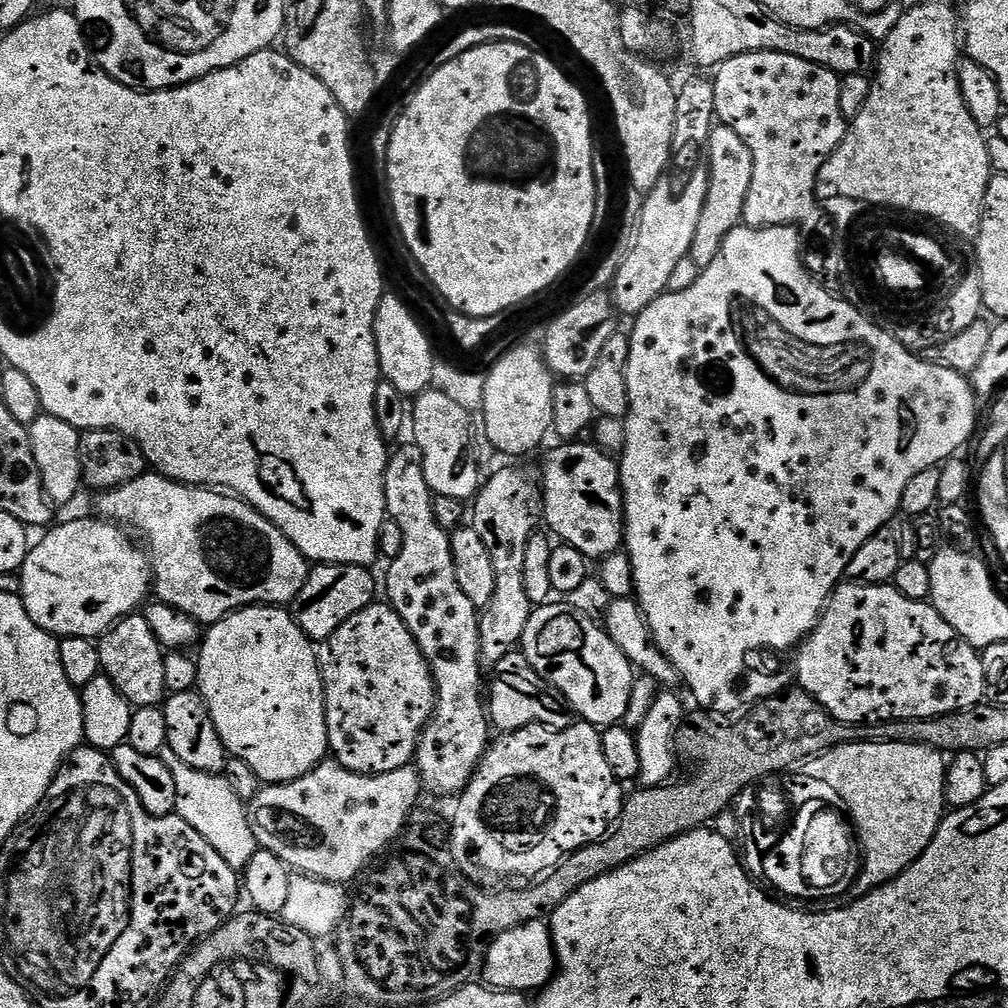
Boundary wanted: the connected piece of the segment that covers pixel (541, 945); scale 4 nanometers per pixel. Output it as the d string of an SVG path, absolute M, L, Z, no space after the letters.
M532 920L495 937L488 948L482 978L486 986L495 990L537 991L552 980L556 968L551 927L544 920Z

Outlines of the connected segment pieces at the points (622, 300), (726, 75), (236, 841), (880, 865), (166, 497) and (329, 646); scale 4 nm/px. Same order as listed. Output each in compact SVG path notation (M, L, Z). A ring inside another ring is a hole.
M700 166L677 196L672 196L668 182L662 182L653 192L647 193L640 215L640 236L611 281L612 302L623 315L625 312L629 318L639 316L646 306L650 306L650 302L654 302L654 298L667 289L674 266L688 256L690 242L694 242L694 230L698 227L698 217L702 215L707 189L708 169Z
M755 52L754 54L738 54L738 58L730 58L725 64L720 65L715 69L712 85L714 86L717 121L730 126L730 130L735 130L742 138L742 142L746 142L746 146L750 146L750 154L754 154L754 182L750 182L750 194L746 194L743 223L749 228L777 228L779 224L789 226L812 224L812 220L816 220L816 207L818 207L818 202L812 203L812 199L814 199L812 194L814 168L820 166L824 156L832 154L832 144L842 142L846 131L846 121L838 106L840 77L822 66L814 66L814 62L802 62L802 58L794 58L790 54Z
M166 746L159 749L158 755L174 774L175 815L190 822L190 826L194 826L194 830L198 830L198 834L202 834L202 838L206 838L206 842L210 842L210 846L214 846L214 850L218 850L218 854L226 858L231 868L243 870L250 862L250 858L254 858L254 854L258 851L248 821L245 801L240 800L238 794L234 794L234 790L230 790L230 782L226 782L223 775L206 774L202 770L194 770L186 766L186 762L182 762L182 758L178 758L178 754L174 754L174 750Z
M839 744L818 756L803 761L808 780L827 782L838 793L840 804L847 808L858 843L862 849L862 863L852 881L852 900L878 890L904 873L930 846L940 821L946 815L944 774L946 756L925 744Z
M148 470L145 471L143 476L134 478L134 482L126 482L126 486L118 486L114 490L103 493L99 497L99 500L99 515L101 517L107 518L121 526L127 526L129 529L137 528L138 531L144 532L145 538L148 539L146 552L150 557L150 567L154 577L155 599L164 604L169 604L170 607L177 608L178 611L184 612L201 625L214 625L223 616L229 616L232 612L249 606L291 605L295 601L296 595L302 590L302 586L308 577L310 571L309 561L305 560L304 555L285 538L282 530L275 528L261 512L253 510L244 500L231 494L225 494L223 491L213 490L207 486L197 486L195 484L180 484L176 480L167 480L165 476L160 475L155 470Z
M373 602L354 614L354 618L342 622L331 638L319 645L318 663L320 678L324 682L328 746L335 763L360 776L377 776L409 767L420 735L436 710L436 684L432 680L428 659L391 604Z

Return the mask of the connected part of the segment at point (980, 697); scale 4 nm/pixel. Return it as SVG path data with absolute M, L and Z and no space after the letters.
M855 582L841 583L840 587L832 593L832 597L824 605L820 613L820 620L816 629L808 635L808 639L800 645L796 660L796 677L799 687L809 696L816 699L833 718L842 724L859 724L871 726L890 720L925 720L931 716L941 716L951 712L960 712L963 708L975 708L985 699L984 691L984 661L977 649L971 648L963 638L938 614L931 603L923 600L911 600L897 590L895 584L857 584Z

